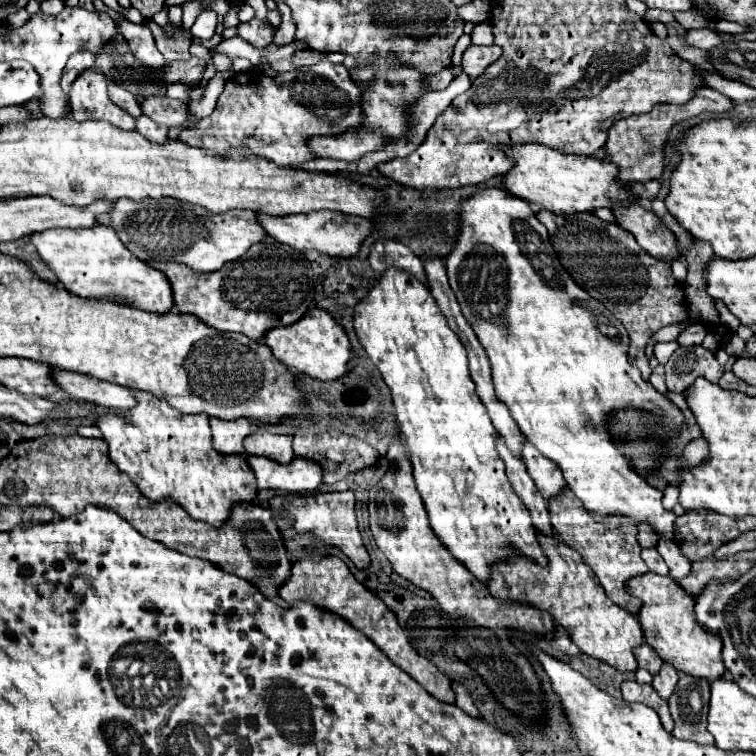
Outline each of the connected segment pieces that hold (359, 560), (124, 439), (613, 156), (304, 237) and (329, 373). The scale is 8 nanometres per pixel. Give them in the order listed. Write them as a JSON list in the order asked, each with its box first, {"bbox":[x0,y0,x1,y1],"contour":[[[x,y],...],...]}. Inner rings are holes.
[{"bbox":[269,491,369,569],"contour":[[[331,491],[331,493],[315,493],[307,497],[275,497],[269,501],[273,511],[273,521],[277,523],[279,531],[285,537],[295,537],[297,533],[311,533],[315,541],[323,541],[325,545],[339,547],[359,569],[369,567],[369,553],[361,541],[357,519],[355,519],[355,495],[353,491]],[[293,499],[299,499],[301,503],[295,505]]]},{"bbox":[95,391,257,527],"contour":[[[133,391],[133,395],[137,405],[131,411],[105,411],[97,417],[95,427],[103,433],[113,463],[131,477],[131,481],[147,499],[159,501],[163,497],[173,497],[181,507],[185,507],[191,517],[207,521],[215,527],[219,527],[229,517],[229,509],[235,501],[253,501],[253,497],[257,495],[253,471],[241,455],[221,455],[213,449],[209,415],[181,413],[143,391]]]},{"bbox":[605,87,733,185],"contour":[[[701,87],[695,97],[691,101],[687,101],[685,105],[655,105],[649,113],[643,115],[631,115],[627,119],[619,119],[611,125],[611,131],[607,131],[607,143],[605,143],[605,155],[611,163],[615,163],[619,167],[619,181],[623,185],[629,185],[633,181],[645,183],[651,179],[659,179],[663,173],[663,145],[667,141],[667,133],[669,129],[683,121],[683,119],[691,119],[703,111],[719,111],[719,109],[731,109],[733,103],[731,99],[727,99],[725,95],[717,93],[711,87]]]},{"bbox":[257,211,373,257],"contour":[[[257,211],[259,225],[263,231],[277,239],[279,243],[291,245],[293,249],[317,249],[321,253],[333,255],[333,257],[351,257],[357,255],[361,241],[369,235],[373,229],[371,223],[363,217],[355,215],[343,215],[337,211],[311,211],[311,213],[295,213],[295,215],[283,215],[283,217],[271,217],[267,213]]]},{"bbox":[263,307,357,381],"contour":[[[317,307],[309,309],[307,315],[303,315],[303,319],[299,323],[293,323],[291,327],[277,327],[275,331],[267,331],[267,335],[263,337],[263,343],[291,371],[303,373],[321,381],[339,379],[341,375],[349,373],[357,363],[357,357],[351,349],[349,337],[343,331],[343,327],[337,325],[333,317],[327,315],[327,311],[321,311]]]}]

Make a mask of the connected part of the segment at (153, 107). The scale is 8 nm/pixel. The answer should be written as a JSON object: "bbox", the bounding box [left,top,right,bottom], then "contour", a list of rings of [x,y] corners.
{"bbox":[141,95,189,127],"contour":[[[153,95],[143,99],[141,103],[141,111],[153,119],[159,125],[171,127],[171,125],[183,125],[189,127],[189,117],[187,117],[187,105],[169,97],[161,97],[161,95]]]}

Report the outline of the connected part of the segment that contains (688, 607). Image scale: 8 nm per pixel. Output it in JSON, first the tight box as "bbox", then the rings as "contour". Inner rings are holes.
{"bbox":[627,573,725,679],"contour":[[[645,573],[629,579],[627,591],[641,599],[643,605],[639,611],[639,623],[643,627],[645,643],[651,645],[663,661],[669,661],[677,671],[705,679],[717,679],[725,673],[721,661],[721,639],[695,621],[693,597],[687,595],[675,579],[667,575],[663,577],[655,573]]]}

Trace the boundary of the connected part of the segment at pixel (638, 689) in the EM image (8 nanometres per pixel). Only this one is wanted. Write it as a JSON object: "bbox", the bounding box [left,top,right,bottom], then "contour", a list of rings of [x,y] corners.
{"bbox":[621,681,655,703],"contour":[[[625,681],[621,685],[621,691],[623,691],[625,701],[641,701],[641,703],[645,703],[655,689],[651,685],[639,685],[637,681]]]}

